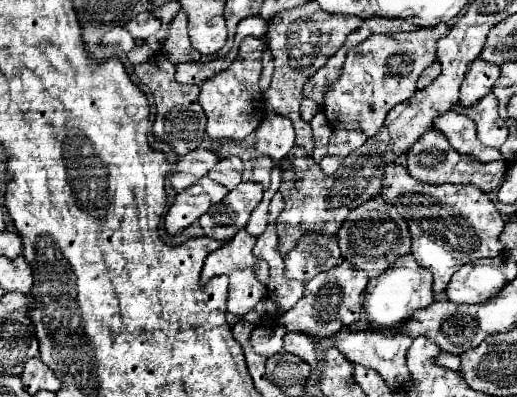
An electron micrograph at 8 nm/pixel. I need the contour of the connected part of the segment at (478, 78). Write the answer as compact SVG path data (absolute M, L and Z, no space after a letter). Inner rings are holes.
M475 59L461 85L461 105L473 107L477 101L491 93L497 79L499 79L497 65L485 65L485 61Z

